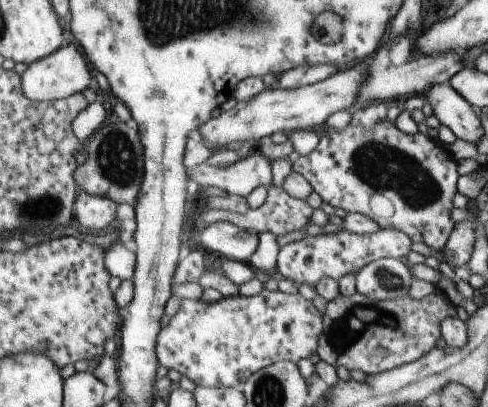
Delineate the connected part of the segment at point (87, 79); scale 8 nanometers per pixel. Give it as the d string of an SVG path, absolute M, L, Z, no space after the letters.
M69 42L65 46L54 50L53 54L47 54L47 56L19 69L21 92L25 98L31 101L62 99L71 96L71 94L83 92L83 90L94 85L82 54Z

